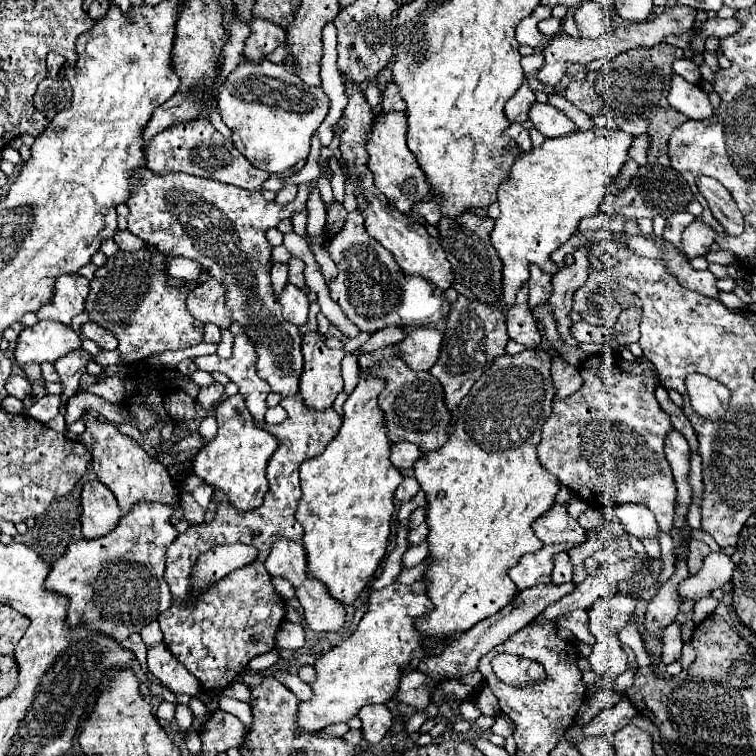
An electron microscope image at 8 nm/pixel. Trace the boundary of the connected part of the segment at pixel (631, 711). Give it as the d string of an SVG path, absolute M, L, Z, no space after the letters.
M623 695L617 705L613 705L611 709L601 711L587 725L571 727L571 729L573 731L587 731L587 735L615 735L615 731L619 731L621 727L629 725L635 715L637 715L637 711L635 711L633 703L629 701L627 695Z

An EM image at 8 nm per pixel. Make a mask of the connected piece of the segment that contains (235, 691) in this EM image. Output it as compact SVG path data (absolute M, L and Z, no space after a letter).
M233 683L233 685L229 685L225 691L221 691L221 695L235 697L235 699L239 699L239 701L251 703L251 701L249 701L249 699L251 699L251 693L249 693L249 689L247 689L243 683Z

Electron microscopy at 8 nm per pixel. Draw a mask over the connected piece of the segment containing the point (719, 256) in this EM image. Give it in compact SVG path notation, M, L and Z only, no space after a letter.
M717 251L717 253L707 253L705 255L705 259L707 259L707 263L721 263L721 265L731 265L733 261L735 261L735 255L733 253L729 253L729 251Z

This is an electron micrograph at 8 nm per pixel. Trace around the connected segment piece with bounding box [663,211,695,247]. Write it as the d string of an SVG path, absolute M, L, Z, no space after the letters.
M681 211L681 213L675 213L667 219L667 225L665 225L665 231L663 231L663 239L667 239L671 245L679 247L681 243L681 233L683 229L695 221L695 215L687 213L687 211Z

